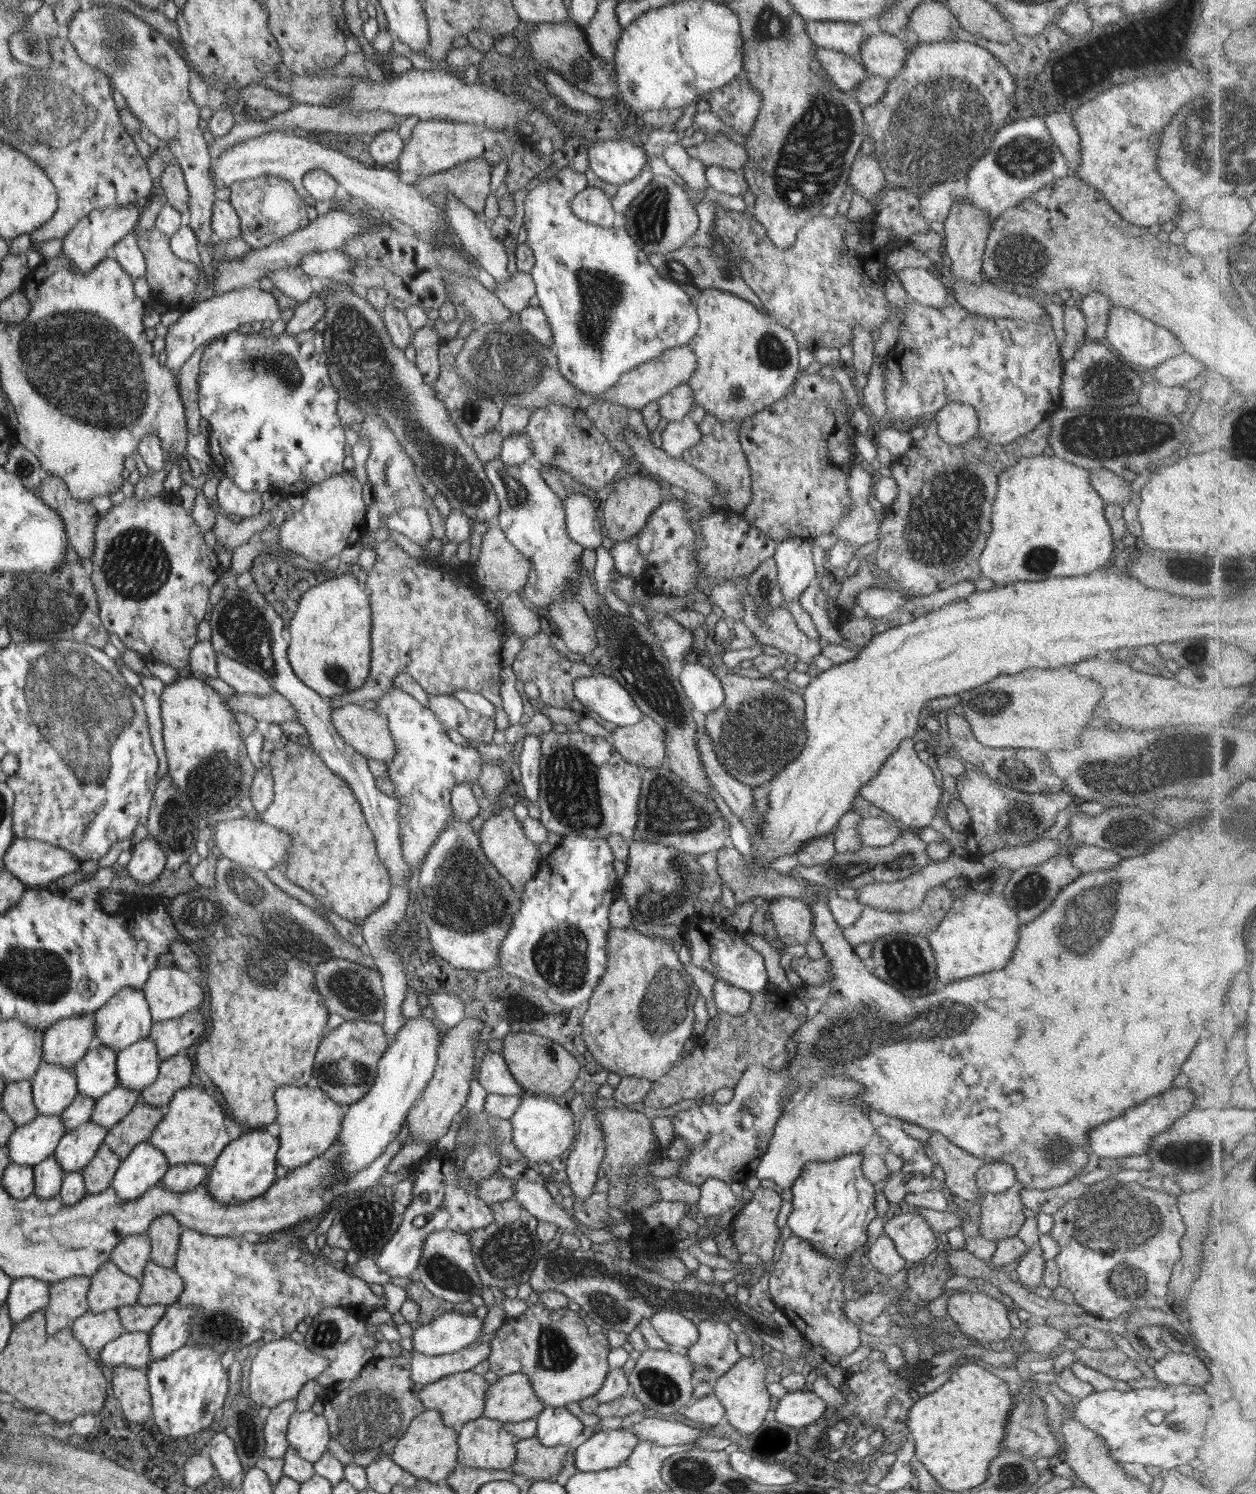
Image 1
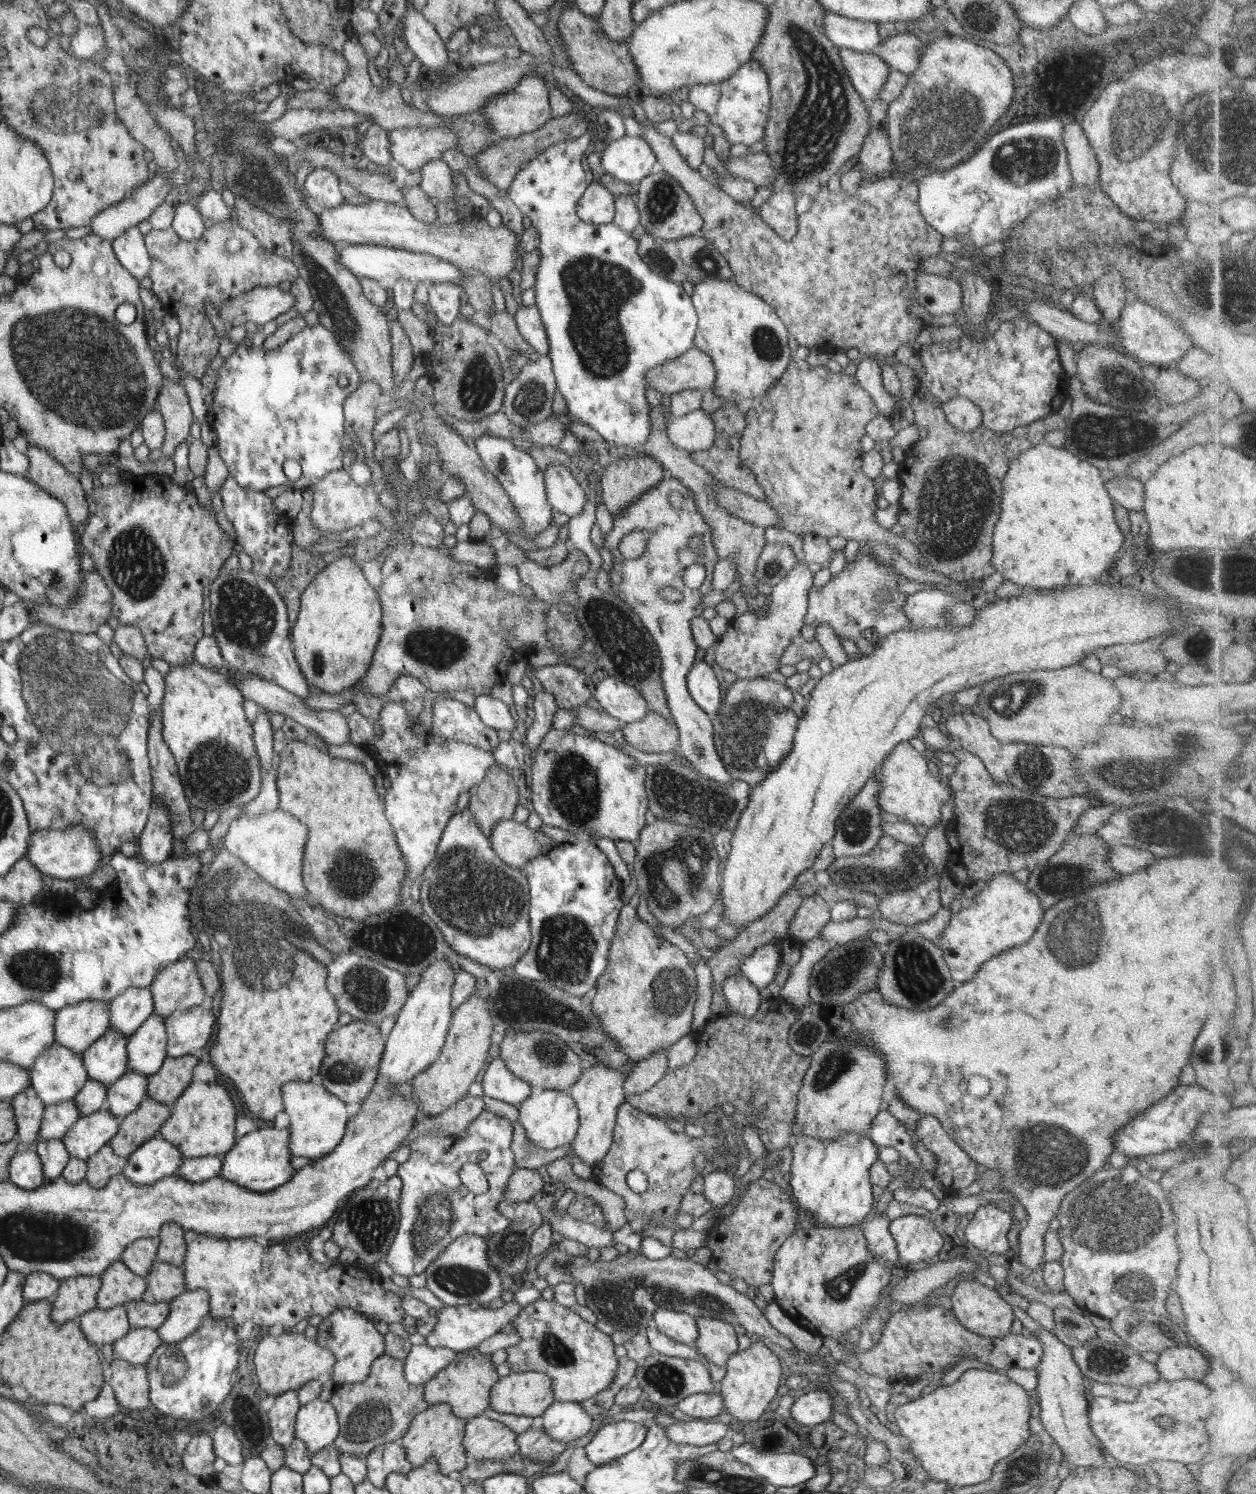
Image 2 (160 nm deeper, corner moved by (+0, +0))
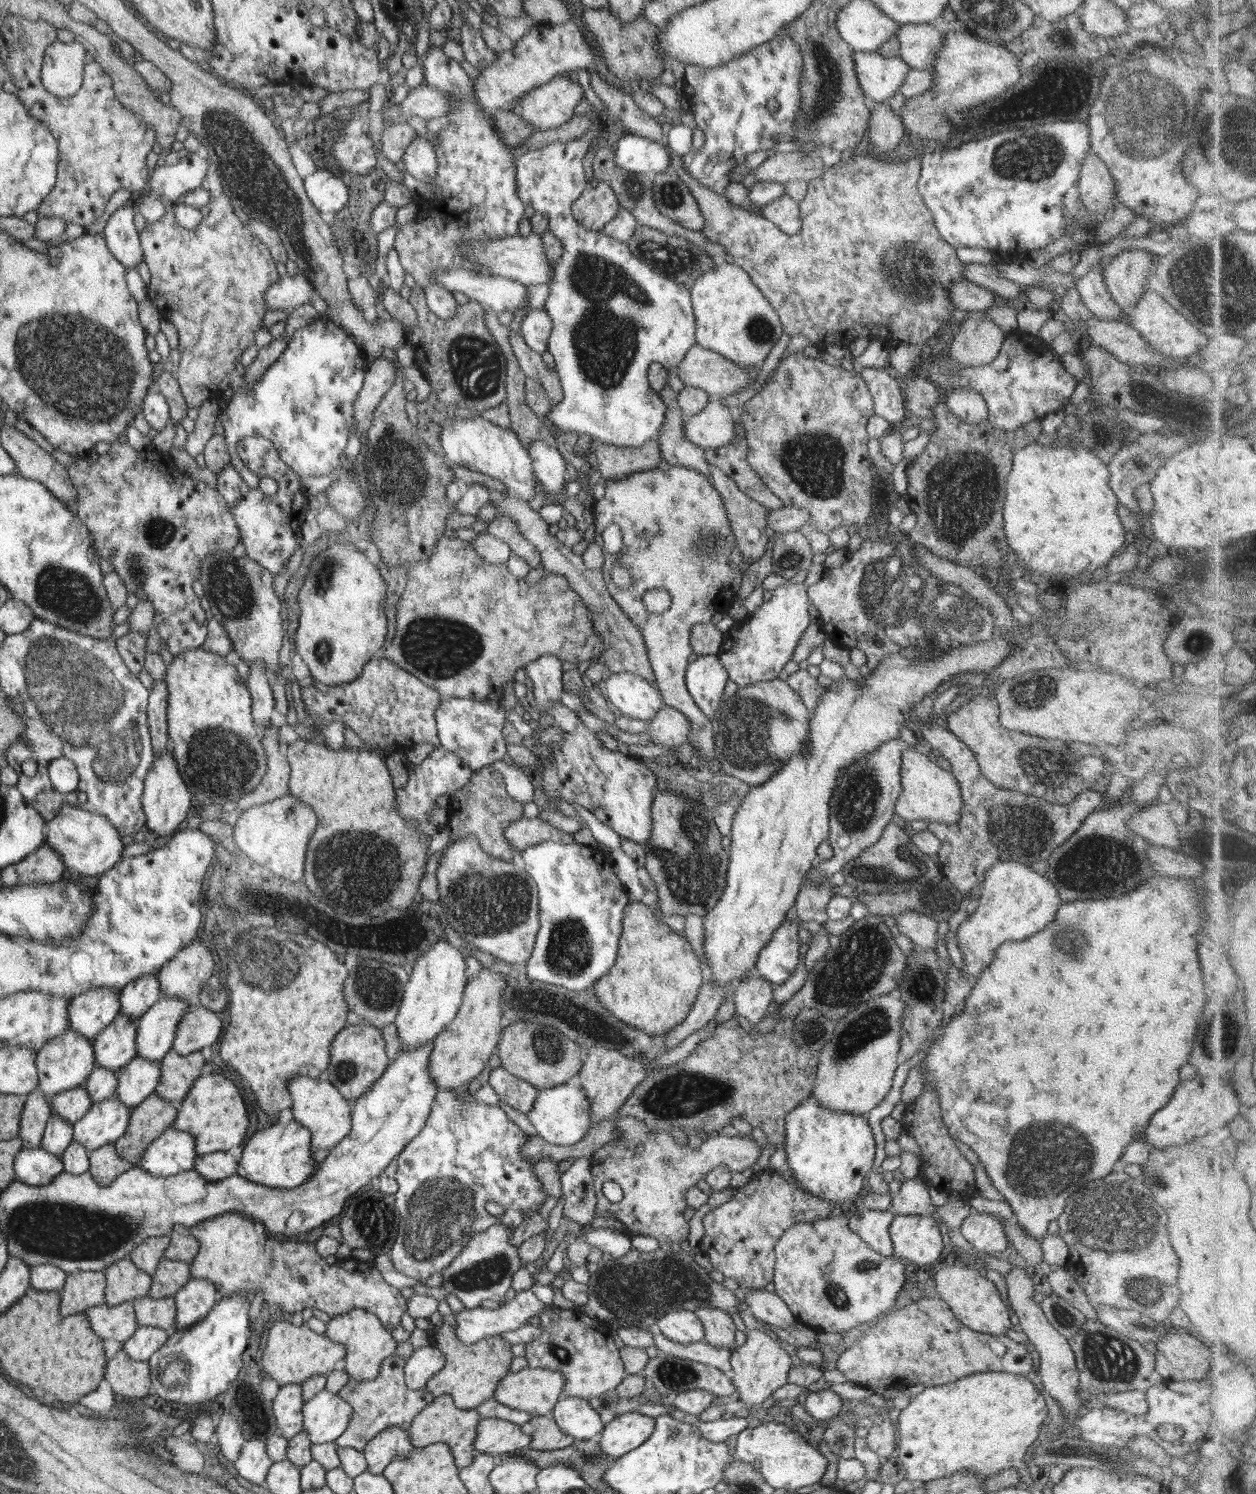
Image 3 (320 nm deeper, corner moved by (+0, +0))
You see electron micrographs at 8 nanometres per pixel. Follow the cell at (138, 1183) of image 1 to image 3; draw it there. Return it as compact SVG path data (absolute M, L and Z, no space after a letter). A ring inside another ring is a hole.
M170 1128L146 1149L136 1166L154 1176L174 1176L195 1168L198 1159L194 1137Z

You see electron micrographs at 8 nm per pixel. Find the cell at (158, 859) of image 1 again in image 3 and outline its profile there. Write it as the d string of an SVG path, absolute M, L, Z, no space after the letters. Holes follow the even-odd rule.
M168 742L165 751L155 757L153 766L150 767L150 780L146 783L146 816L147 828L154 838L158 838L157 844L160 845L164 840L170 838L176 830L184 826L190 810L190 800L192 800L192 792L185 783L181 772L179 771L177 760L175 759L174 746L172 742Z

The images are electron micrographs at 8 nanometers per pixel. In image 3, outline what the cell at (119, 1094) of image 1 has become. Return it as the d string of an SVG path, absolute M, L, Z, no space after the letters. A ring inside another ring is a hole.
M144 1056L135 1058L126 1067L116 1072L117 1094L130 1111L152 1095L160 1084L160 1063L150 1062Z

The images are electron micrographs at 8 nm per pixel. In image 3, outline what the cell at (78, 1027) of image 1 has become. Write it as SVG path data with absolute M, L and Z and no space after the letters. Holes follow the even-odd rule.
M98 987L83 992L69 1001L69 1030L94 1041L110 1025L120 1011L119 991L114 987Z

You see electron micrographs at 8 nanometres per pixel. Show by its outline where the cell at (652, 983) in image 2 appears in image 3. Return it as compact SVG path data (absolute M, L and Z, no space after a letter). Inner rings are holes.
M630 899L623 914L616 962L612 969L597 980L590 992L598 996L607 1012L614 1014L618 1021L634 1026L638 1032L648 1036L666 1035L688 1017L699 995L704 977L700 970L700 959L694 953L686 937L668 927L654 913L651 907L641 901Z

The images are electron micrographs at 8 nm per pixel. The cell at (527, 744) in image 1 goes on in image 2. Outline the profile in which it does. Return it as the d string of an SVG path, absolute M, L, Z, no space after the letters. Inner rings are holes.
M546 689L540 690L533 698L533 713L535 713L532 727L527 730L527 743L532 749L531 758L536 754L537 746L542 742L544 735L551 729L554 713L559 709L554 695Z

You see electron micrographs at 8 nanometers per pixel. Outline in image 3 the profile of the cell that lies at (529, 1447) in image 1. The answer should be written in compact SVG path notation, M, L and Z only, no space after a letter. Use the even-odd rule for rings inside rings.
M532 1416L528 1422L521 1426L521 1429L522 1432L531 1436L531 1443L526 1448L534 1450L565 1449L576 1441L573 1436L562 1431L550 1416Z

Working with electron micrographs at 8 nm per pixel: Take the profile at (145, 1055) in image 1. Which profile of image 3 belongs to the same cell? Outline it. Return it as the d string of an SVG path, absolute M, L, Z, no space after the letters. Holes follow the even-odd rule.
M162 996L153 1007L149 1009L142 1017L137 1020L137 1057L146 1058L150 1062L160 1063L166 1056L167 1052L170 1052L174 1045L174 1039L176 1039L176 1027L180 1020L186 1015L188 1007L191 1004L186 1004L186 1001L180 1000L178 996Z

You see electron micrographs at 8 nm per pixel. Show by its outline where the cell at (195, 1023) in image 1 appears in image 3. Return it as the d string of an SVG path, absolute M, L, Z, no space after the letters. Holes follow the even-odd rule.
M196 1003L188 1007L186 1015L176 1027L172 1049L182 1056L212 1047L222 1034L220 1014Z

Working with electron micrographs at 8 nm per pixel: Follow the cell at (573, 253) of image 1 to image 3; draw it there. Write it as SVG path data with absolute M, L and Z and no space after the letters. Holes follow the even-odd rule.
M594 111L592 115L592 125L590 130L582 137L570 141L554 141L553 143L539 149L531 149L526 151L517 158L516 163L516 196L528 206L532 206L535 212L541 212L548 215L549 230L555 234L557 239L561 240L564 252L561 254L560 260L554 263L553 281L548 284L550 294L545 303L546 312L550 315L552 322L552 331L548 339L547 350L552 353L555 360L554 370L558 373L561 387L563 390L562 400L548 412L548 418L560 430L574 431L586 433L596 438L596 440L609 445L620 445L629 447L639 447L644 443L650 442L659 436L659 428L665 423L667 406L664 404L659 392L656 392L649 383L647 372L650 364L659 362L660 364L680 364L680 360L685 358L685 354L697 344L695 341L696 324L693 306L691 305L691 294L685 283L666 278L654 272L649 266L646 266L641 260L630 252L626 242L620 242L611 236L604 234L598 230L588 230L584 228L571 213L572 203L582 195L586 189L587 182L585 178L584 156L589 150L590 142L598 142L599 136L599 116Z

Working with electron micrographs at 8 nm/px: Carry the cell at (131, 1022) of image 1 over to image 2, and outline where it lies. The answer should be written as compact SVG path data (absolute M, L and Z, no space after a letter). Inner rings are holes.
M130 987L108 1003L110 1028L129 1039L153 1015L153 992L149 987Z

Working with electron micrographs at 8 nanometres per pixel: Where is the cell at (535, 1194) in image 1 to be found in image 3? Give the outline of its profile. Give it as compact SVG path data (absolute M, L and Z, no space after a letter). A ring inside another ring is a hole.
M583 1227L582 1240L611 1254L613 1262L621 1256L626 1256L632 1250L631 1239L627 1234L622 1234L612 1228Z

